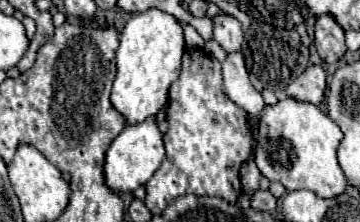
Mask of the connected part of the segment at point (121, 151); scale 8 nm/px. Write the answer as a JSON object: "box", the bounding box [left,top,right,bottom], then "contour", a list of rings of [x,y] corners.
{"box":[105,117,165,193],"contour":[[[149,117],[135,125],[127,125],[107,151],[107,159],[105,159],[107,185],[117,193],[135,191],[139,185],[145,185],[151,179],[151,175],[159,169],[163,157],[165,157],[163,133],[159,131],[155,117]]]}

